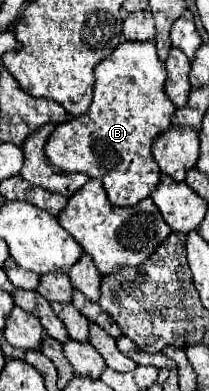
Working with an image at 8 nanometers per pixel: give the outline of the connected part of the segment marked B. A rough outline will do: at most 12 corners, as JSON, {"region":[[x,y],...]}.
{"region":[[156,44],[94,68],[86,114],[58,124],[52,166],[134,206],[158,186],[172,126]]}

